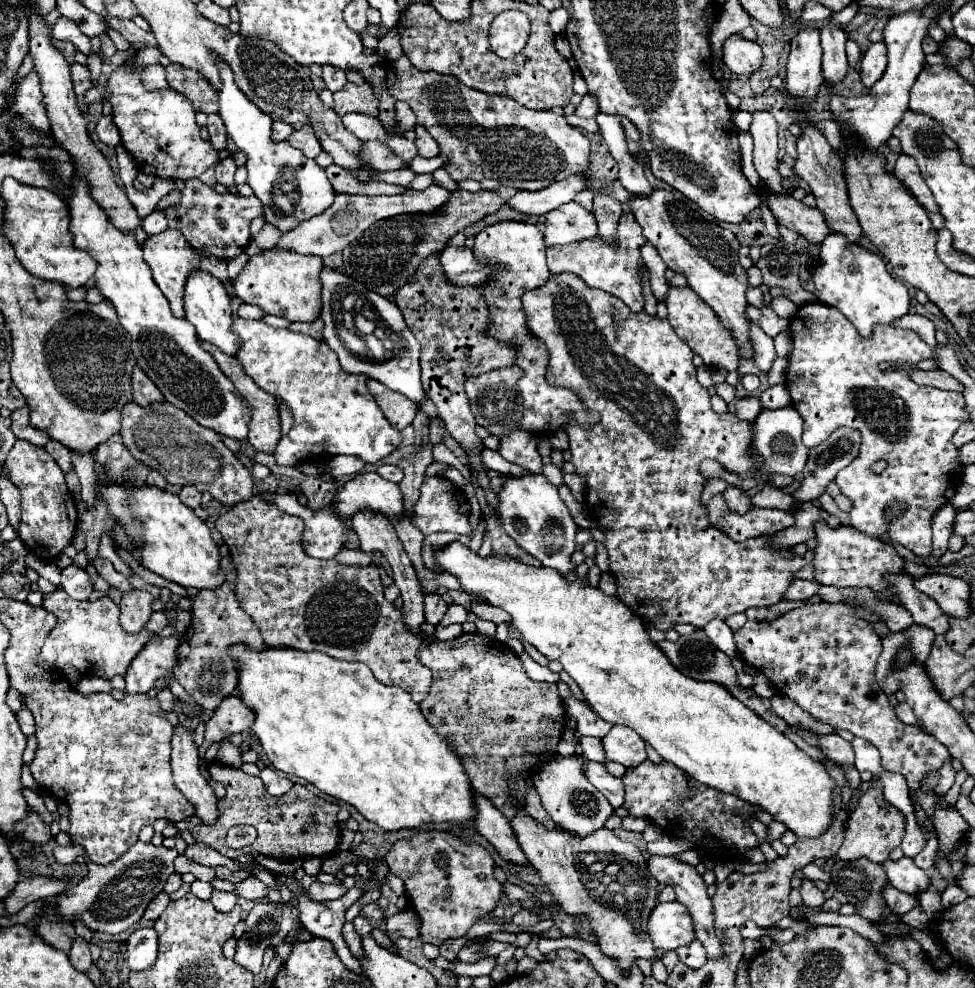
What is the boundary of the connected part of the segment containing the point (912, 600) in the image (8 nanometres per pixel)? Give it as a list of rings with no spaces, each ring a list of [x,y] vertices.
[[[890,576],[890,586],[906,606],[906,610],[914,616],[914,624],[932,628],[936,634],[944,634],[950,630],[950,618],[940,610],[940,606],[926,594],[914,588],[912,576]]]

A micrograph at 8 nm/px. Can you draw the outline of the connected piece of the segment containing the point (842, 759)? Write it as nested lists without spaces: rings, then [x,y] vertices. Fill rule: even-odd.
[[[826,734],[818,738],[818,748],[828,756],[828,760],[836,764],[854,764],[854,750],[850,742],[840,738],[838,734]]]

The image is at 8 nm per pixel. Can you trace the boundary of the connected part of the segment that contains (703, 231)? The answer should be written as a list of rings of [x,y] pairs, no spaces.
[[[654,190],[650,196],[630,198],[632,214],[642,226],[646,240],[658,250],[666,266],[686,276],[688,286],[710,306],[718,316],[720,324],[734,338],[738,356],[752,358],[754,346],[750,338],[750,320],[746,316],[748,300],[748,276],[738,262],[740,242],[736,236],[716,222],[706,222],[698,212],[692,212],[684,202],[676,200],[668,190]]]

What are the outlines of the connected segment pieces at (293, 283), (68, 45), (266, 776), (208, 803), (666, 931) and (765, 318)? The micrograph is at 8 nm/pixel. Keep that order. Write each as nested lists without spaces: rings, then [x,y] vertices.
[[[264,250],[258,256],[252,256],[246,268],[234,280],[236,296],[246,304],[260,306],[266,314],[284,316],[290,322],[312,322],[320,316],[322,310],[322,258],[318,256],[298,256],[296,252],[274,252]]]
[[[54,38],[54,46],[62,52],[62,56],[66,58],[68,64],[74,64],[74,54],[76,54],[76,46],[72,42],[64,42],[64,40],[56,40]]]
[[[272,768],[260,770],[260,778],[262,778],[266,790],[268,790],[272,796],[284,796],[284,794],[294,786],[284,774],[280,774],[280,772],[272,770]]]
[[[184,726],[174,730],[172,738],[172,772],[178,790],[196,808],[196,816],[202,824],[214,824],[218,820],[218,798],[198,770],[198,748],[192,742],[194,734]]]
[[[680,902],[658,904],[648,920],[648,932],[660,950],[676,950],[696,940],[688,908]]]
[[[764,293],[765,305],[760,309],[762,318],[759,319],[758,324],[766,334],[770,334],[772,338],[780,332],[788,330],[789,320],[780,318],[771,308],[772,296],[770,293]]]

